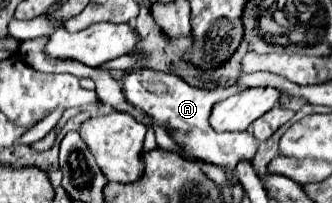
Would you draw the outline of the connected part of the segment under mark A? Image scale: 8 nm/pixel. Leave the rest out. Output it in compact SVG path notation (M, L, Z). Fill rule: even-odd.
M137 69L137 71L123 71L121 77L117 79L123 95L129 103L139 105L147 115L153 117L153 121L157 125L163 125L169 129L169 133L175 137L175 141L183 147L185 157L189 159L199 159L199 161L209 161L215 165L223 165L223 167L231 167L235 169L239 159L247 159L251 161L255 151L257 151L257 141L255 137L245 131L245 133L217 133L211 125L209 125L209 113L211 107L221 101L227 99L233 93L239 93L241 87L239 85L231 85L231 87L193 87L187 81L183 81L181 77L173 75L173 73L163 73L163 71L151 71L151 69Z

